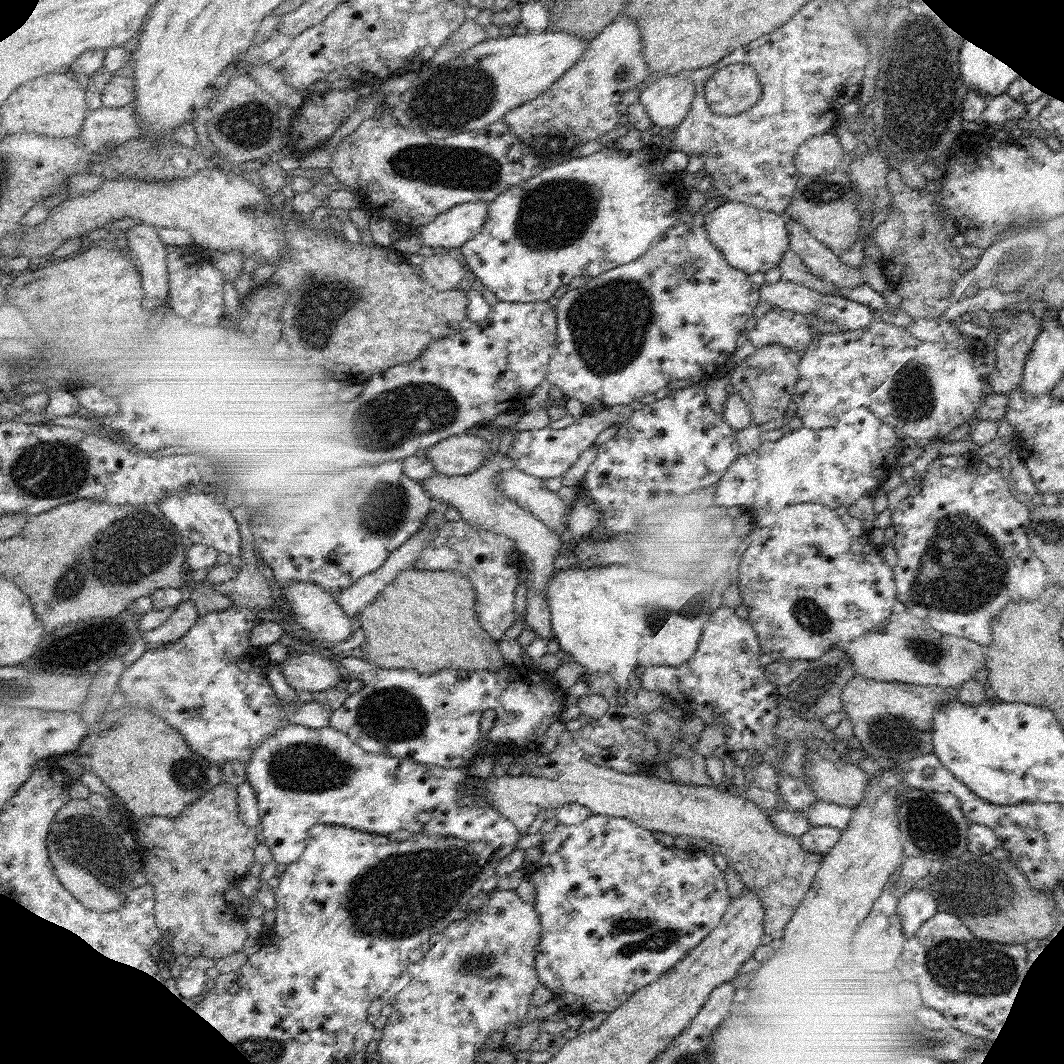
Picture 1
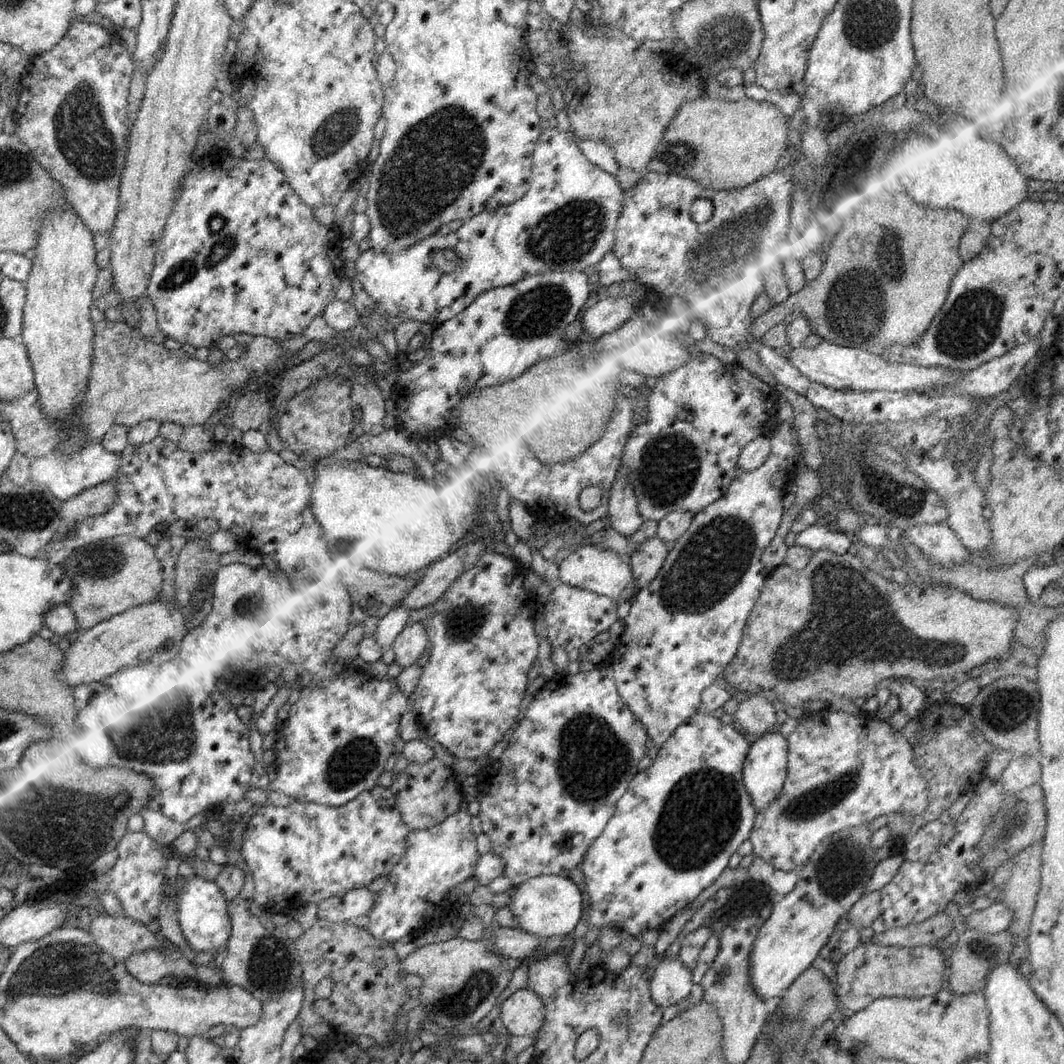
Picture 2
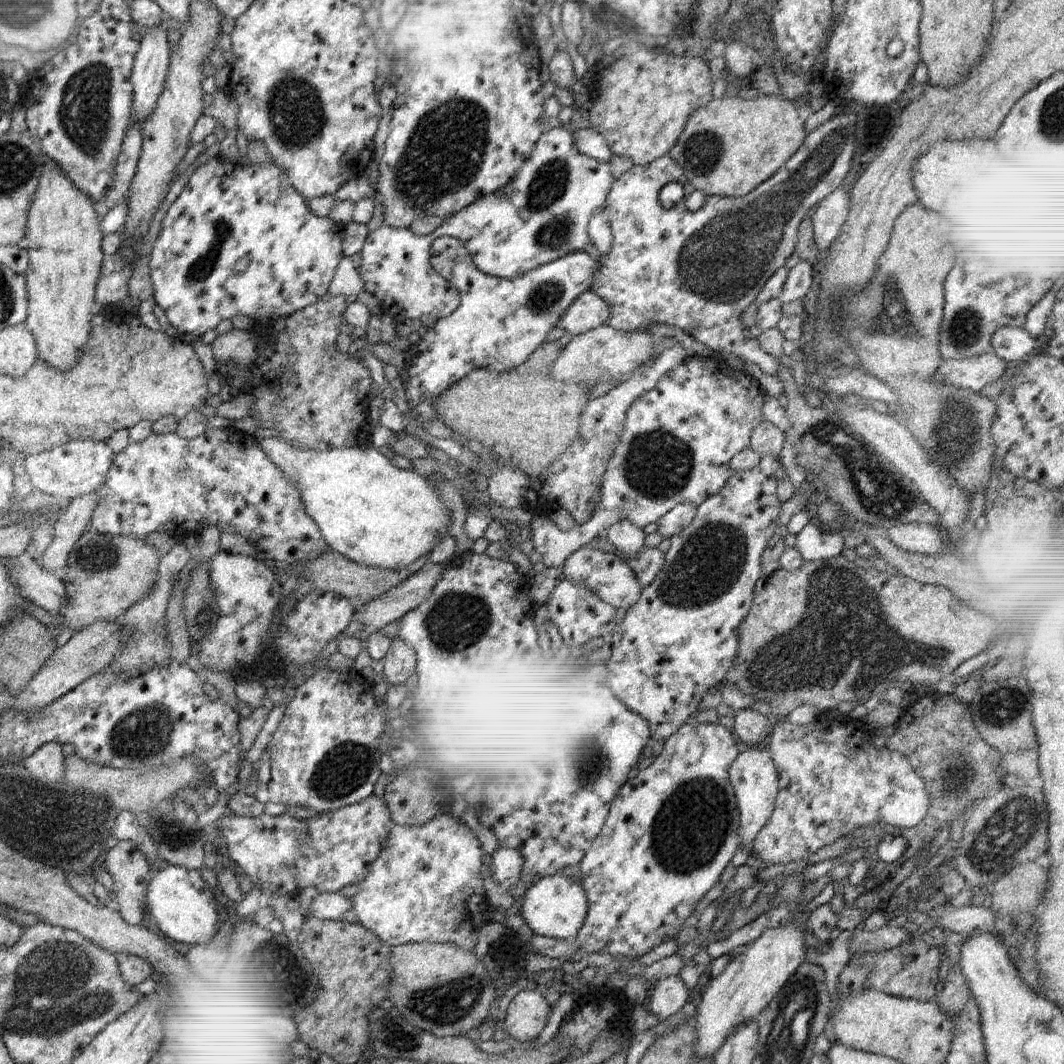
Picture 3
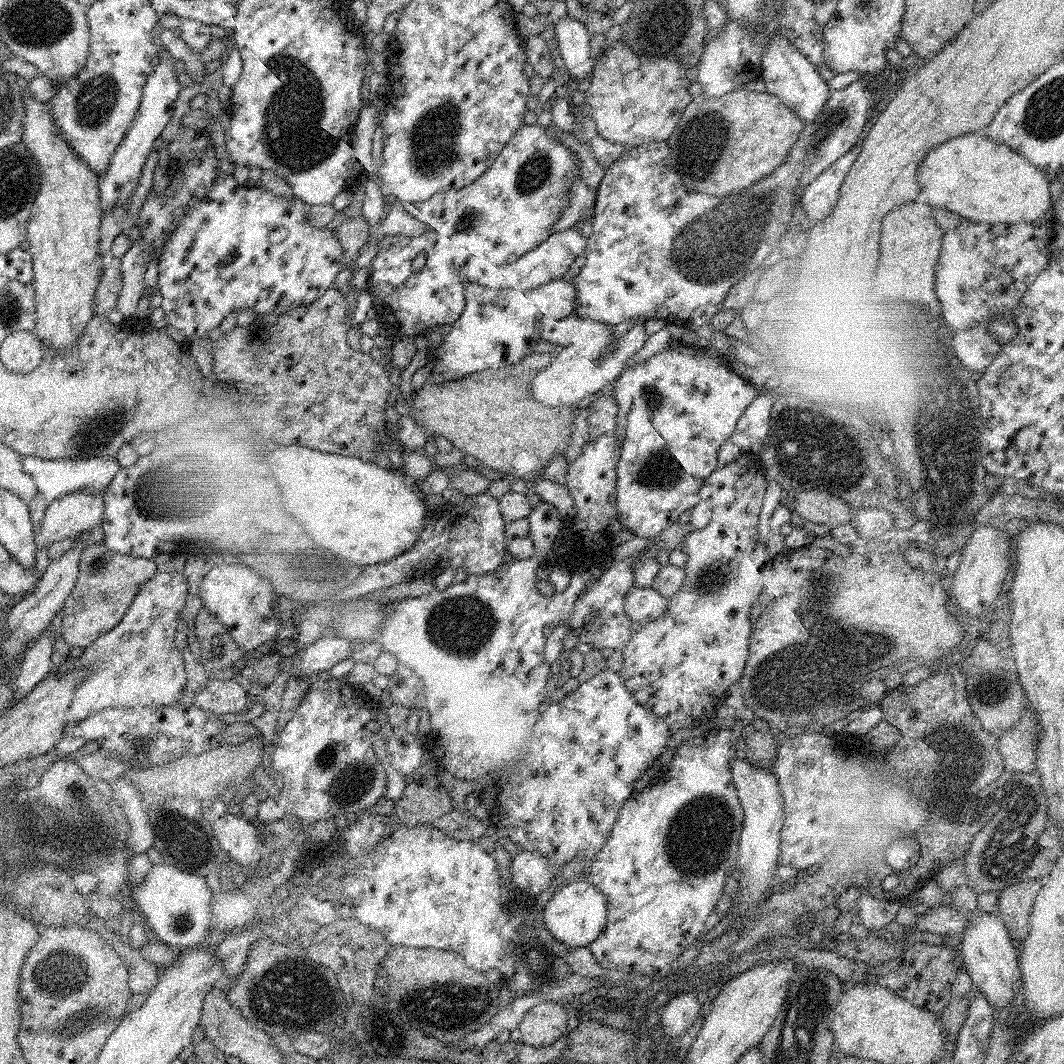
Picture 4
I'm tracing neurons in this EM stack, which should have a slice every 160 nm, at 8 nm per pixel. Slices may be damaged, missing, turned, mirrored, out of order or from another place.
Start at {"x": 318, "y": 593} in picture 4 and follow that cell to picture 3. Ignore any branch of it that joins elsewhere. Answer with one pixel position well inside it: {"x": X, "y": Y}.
{"x": 331, "y": 573}

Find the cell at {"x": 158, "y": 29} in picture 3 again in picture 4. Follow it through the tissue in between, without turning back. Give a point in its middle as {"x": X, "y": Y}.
{"x": 162, "y": 92}

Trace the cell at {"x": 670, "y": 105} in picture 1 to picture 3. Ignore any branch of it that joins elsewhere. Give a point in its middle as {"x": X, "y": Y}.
{"x": 670, "y": 994}

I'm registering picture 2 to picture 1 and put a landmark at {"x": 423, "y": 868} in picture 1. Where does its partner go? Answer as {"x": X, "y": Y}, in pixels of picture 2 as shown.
{"x": 425, "y": 212}

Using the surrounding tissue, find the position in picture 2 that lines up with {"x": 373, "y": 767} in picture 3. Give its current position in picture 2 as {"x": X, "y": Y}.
{"x": 379, "y": 763}

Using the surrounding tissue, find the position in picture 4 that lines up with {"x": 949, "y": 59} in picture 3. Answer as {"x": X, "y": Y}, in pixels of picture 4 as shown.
{"x": 939, "y": 49}

